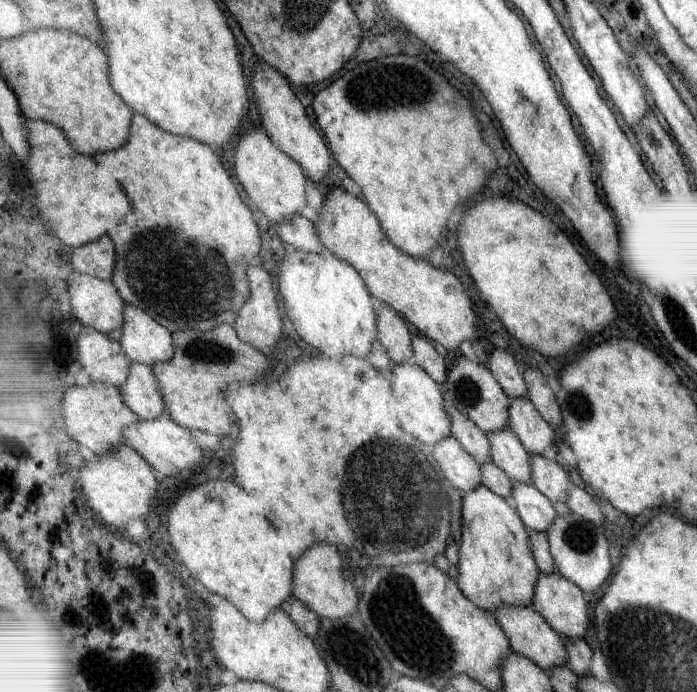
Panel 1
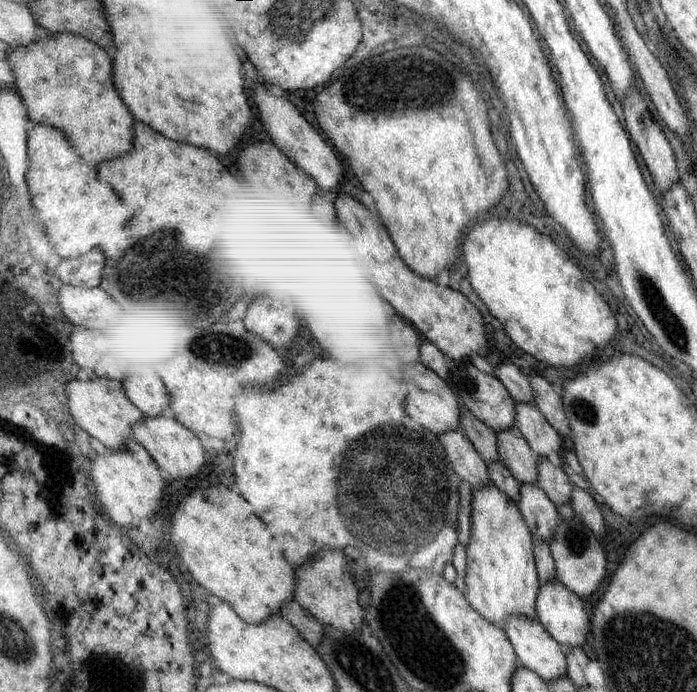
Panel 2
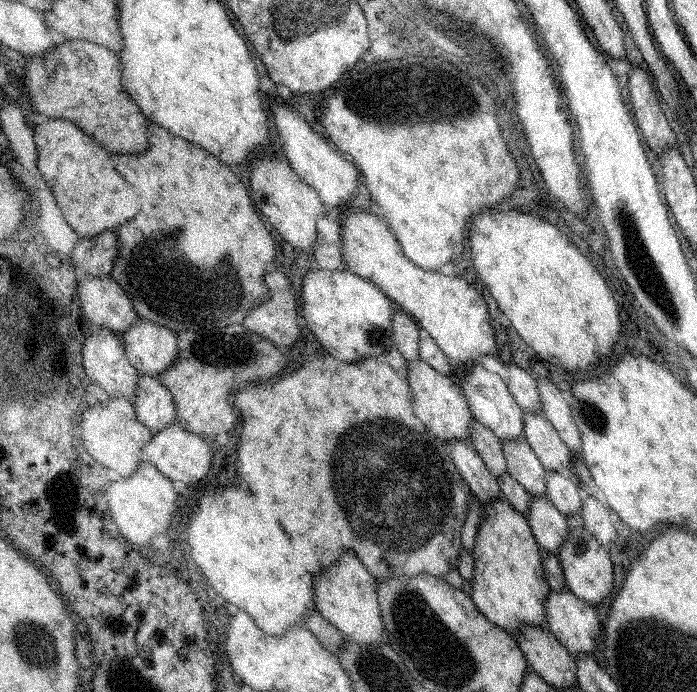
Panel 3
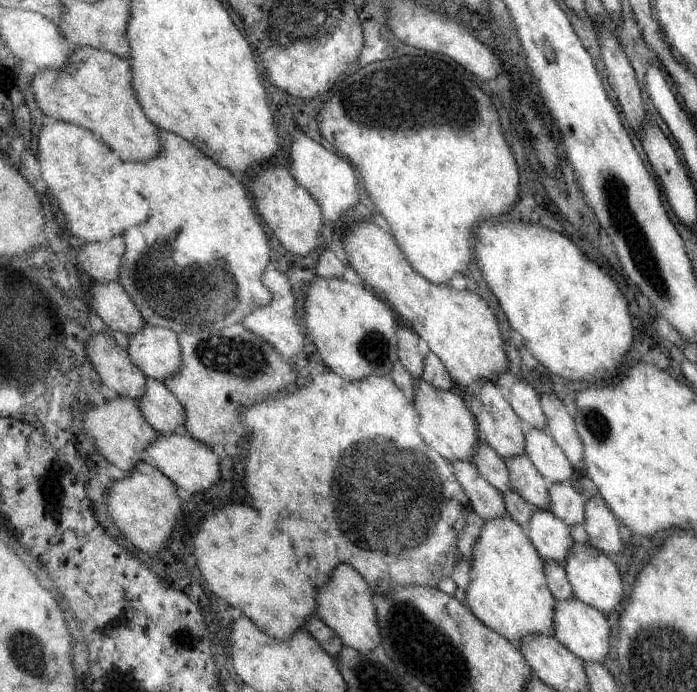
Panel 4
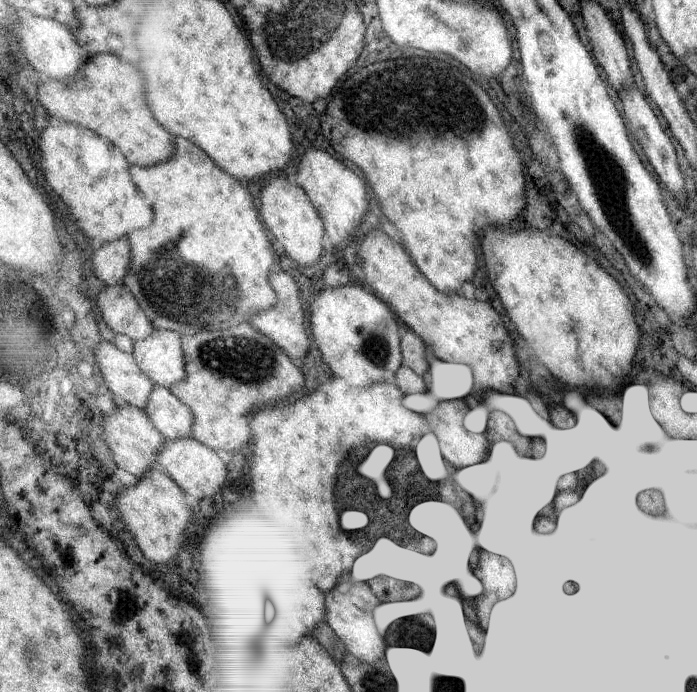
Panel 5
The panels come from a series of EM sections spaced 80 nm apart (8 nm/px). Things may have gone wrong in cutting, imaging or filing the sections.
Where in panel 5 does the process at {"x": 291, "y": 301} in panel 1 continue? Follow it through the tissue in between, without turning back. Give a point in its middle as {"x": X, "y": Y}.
{"x": 356, "y": 334}

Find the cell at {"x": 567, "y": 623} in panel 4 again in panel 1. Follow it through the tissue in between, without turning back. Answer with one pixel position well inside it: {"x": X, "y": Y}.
{"x": 561, "y": 603}

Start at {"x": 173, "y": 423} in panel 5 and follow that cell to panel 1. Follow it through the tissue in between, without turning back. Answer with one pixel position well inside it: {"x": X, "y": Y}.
{"x": 142, "y": 393}

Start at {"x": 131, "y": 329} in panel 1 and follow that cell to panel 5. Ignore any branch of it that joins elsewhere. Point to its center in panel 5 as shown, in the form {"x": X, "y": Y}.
{"x": 163, "y": 357}

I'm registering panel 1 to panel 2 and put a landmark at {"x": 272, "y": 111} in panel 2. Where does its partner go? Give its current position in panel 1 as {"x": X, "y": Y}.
{"x": 276, "y": 109}

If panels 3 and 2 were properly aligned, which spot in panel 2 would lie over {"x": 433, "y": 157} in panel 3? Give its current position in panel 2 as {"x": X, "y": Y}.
{"x": 430, "y": 161}

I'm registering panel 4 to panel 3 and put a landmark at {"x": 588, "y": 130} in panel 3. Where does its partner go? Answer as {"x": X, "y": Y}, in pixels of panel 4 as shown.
{"x": 579, "y": 130}

